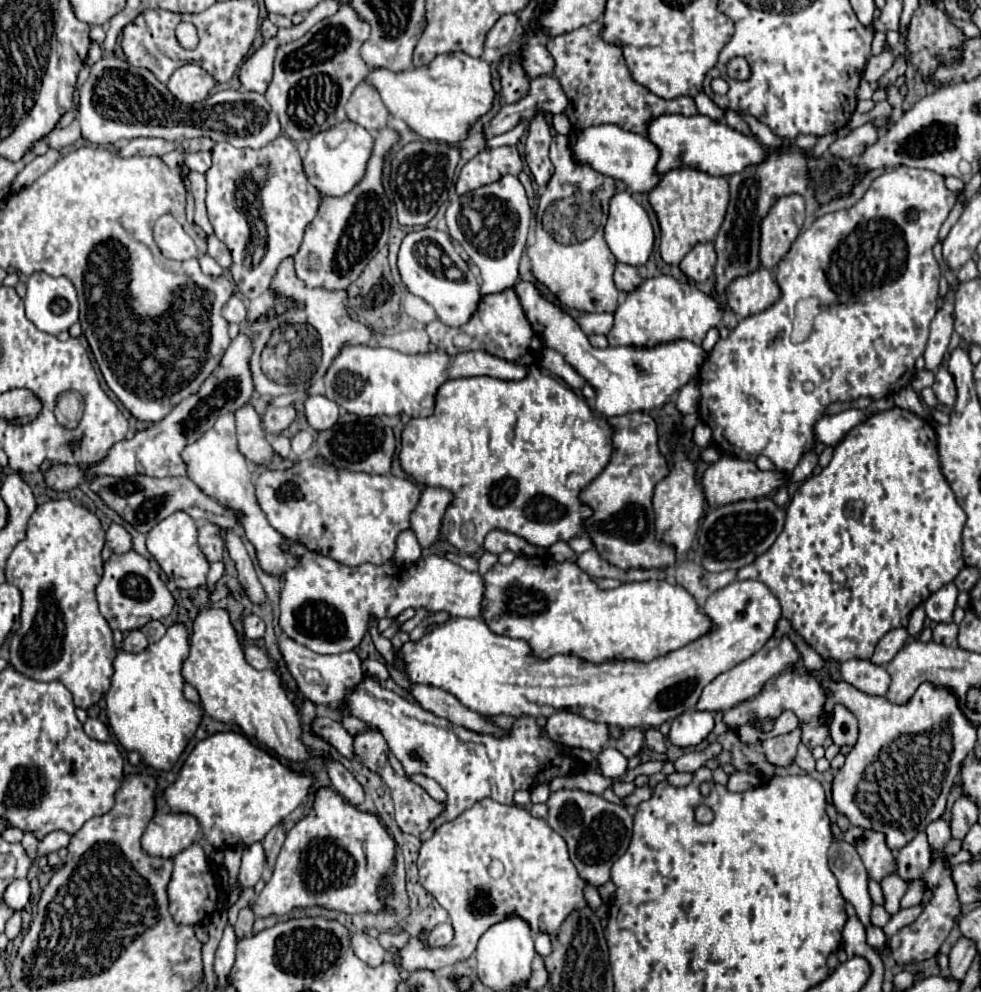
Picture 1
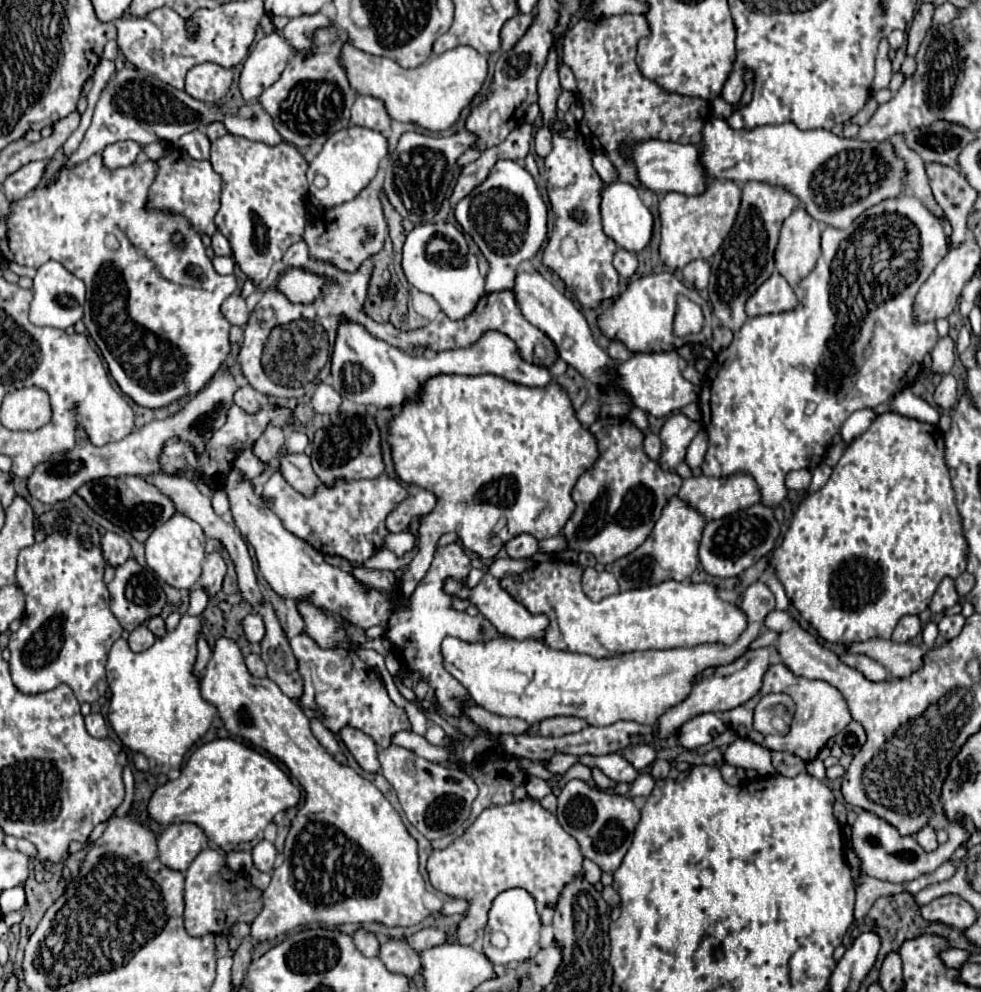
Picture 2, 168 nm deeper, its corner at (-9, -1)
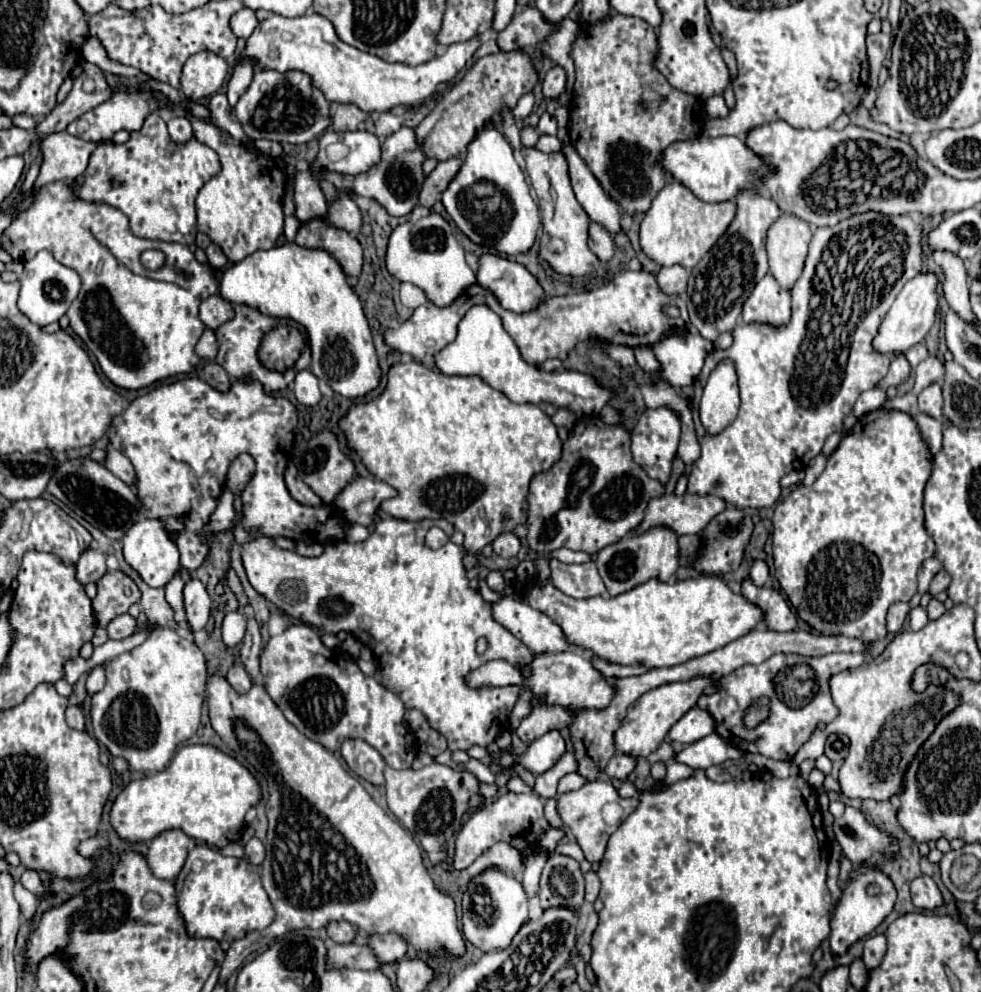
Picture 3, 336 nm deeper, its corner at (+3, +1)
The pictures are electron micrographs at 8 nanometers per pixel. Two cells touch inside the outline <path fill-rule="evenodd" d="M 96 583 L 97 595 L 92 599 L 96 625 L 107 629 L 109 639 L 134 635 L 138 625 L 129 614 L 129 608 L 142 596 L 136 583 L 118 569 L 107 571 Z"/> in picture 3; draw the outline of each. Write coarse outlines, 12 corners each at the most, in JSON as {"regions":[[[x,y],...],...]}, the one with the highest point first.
{"regions":[[[118,569],[96,583],[92,599],[96,625],[107,628],[142,596]],[[129,612],[107,624],[109,639],[134,635],[136,619]]]}

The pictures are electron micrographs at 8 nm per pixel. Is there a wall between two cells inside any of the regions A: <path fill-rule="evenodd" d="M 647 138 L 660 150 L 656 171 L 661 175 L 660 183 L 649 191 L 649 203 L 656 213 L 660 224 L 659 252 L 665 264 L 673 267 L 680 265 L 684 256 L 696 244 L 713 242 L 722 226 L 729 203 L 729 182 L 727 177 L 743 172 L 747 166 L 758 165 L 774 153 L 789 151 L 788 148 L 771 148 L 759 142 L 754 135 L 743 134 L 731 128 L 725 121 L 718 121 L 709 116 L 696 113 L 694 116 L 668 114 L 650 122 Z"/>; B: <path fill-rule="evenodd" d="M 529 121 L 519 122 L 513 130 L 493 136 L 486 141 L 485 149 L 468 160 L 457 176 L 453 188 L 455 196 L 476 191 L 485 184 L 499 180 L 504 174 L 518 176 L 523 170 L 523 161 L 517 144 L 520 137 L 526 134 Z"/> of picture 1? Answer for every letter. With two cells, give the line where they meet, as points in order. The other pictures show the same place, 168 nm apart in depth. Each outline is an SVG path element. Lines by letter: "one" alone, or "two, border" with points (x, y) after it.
A: two, border (661, 175), (670, 169), (686, 167), (705, 171), (711, 175), (726, 177)
B: two, border (516, 146), (504, 144), (491, 149), (485, 149)

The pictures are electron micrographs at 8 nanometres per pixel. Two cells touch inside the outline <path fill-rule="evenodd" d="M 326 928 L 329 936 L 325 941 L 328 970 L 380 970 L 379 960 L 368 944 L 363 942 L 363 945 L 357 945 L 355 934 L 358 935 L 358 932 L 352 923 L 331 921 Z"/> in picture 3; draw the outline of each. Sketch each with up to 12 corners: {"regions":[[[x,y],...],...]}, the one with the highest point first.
{"regions":[[[331,921],[327,936],[334,943],[356,941],[356,928],[347,921]],[[366,942],[325,944],[328,970],[380,970]]]}

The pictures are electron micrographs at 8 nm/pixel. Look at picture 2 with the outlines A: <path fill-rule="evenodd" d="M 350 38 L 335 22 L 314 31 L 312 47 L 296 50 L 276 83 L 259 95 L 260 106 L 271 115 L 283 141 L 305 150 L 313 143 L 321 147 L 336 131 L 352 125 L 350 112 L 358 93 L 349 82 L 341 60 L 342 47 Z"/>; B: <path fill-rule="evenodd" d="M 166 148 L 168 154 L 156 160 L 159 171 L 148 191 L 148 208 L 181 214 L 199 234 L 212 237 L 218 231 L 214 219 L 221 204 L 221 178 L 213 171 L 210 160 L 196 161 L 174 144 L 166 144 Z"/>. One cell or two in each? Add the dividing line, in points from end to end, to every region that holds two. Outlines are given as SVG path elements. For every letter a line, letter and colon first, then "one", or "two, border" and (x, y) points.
A: one
B: one

